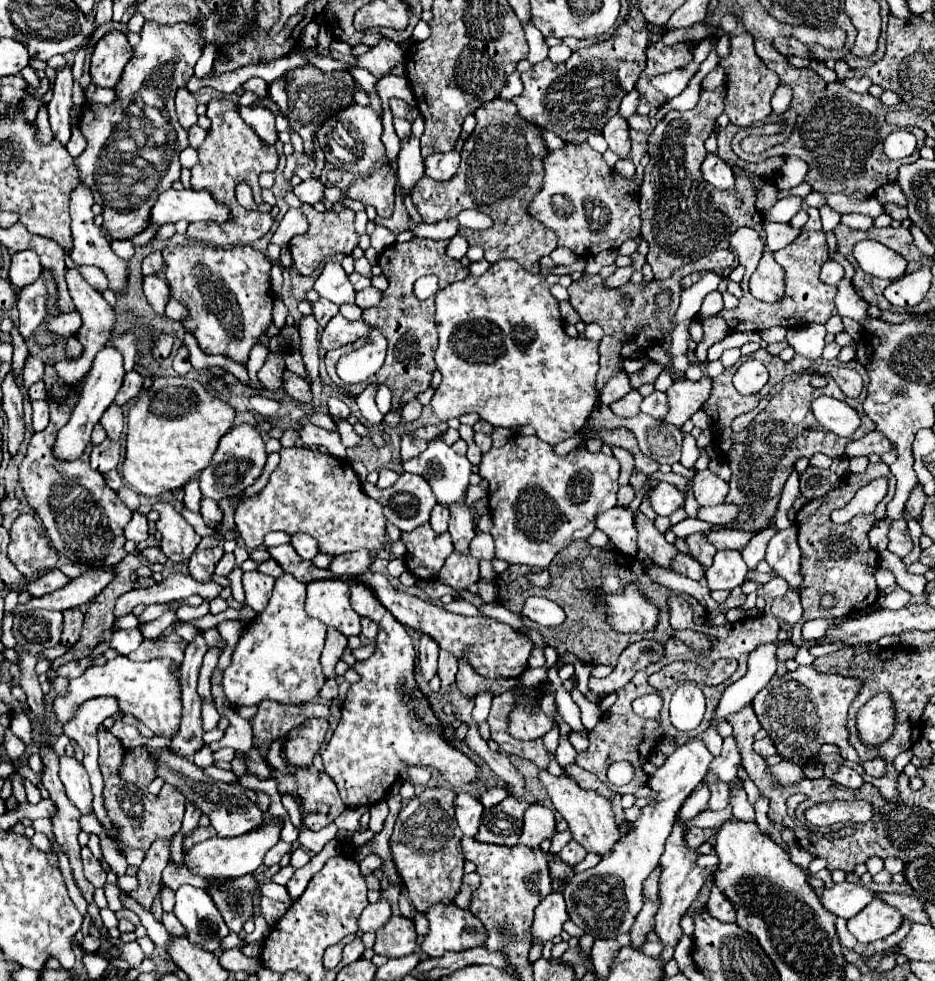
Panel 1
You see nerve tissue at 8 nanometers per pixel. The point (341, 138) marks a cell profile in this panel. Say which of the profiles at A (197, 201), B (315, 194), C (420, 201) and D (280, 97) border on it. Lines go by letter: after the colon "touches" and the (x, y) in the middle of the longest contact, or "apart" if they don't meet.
A: apart
B: apart
C: apart
D: apart

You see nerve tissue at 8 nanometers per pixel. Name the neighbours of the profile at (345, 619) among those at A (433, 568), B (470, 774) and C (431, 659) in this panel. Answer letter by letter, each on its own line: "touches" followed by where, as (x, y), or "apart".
A: apart
B: touches (349, 600)
C: apart

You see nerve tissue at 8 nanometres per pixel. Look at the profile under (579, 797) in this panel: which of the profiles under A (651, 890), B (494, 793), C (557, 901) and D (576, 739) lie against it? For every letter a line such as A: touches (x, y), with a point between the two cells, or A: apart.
A: apart
B: apart
C: apart
D: apart

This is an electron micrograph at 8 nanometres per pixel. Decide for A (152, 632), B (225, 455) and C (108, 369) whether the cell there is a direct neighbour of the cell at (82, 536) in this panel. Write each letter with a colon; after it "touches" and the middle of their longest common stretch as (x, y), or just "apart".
A: apart
B: apart
C: touches (63, 426)

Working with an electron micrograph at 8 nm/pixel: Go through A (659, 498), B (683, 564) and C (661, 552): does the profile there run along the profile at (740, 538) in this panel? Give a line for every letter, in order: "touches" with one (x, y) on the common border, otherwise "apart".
A: apart
B: apart
C: apart

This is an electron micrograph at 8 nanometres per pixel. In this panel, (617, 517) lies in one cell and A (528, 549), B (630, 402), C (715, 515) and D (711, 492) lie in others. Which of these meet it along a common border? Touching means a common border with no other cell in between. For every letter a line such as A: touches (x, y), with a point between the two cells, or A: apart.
A: touches (602, 512)
B: apart
C: apart
D: apart

